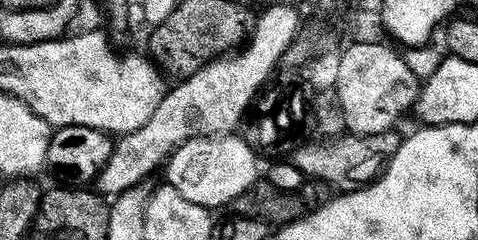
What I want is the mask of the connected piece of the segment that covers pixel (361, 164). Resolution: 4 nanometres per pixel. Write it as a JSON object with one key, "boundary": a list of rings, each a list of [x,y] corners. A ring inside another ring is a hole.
{"boundary":[[[396,131],[374,135],[345,132],[342,137],[315,140],[305,140],[292,150],[290,159],[298,167],[298,171],[302,171],[305,178],[313,182],[331,185],[333,190],[351,191],[367,186],[384,172],[384,168],[398,151],[402,137]]]}

